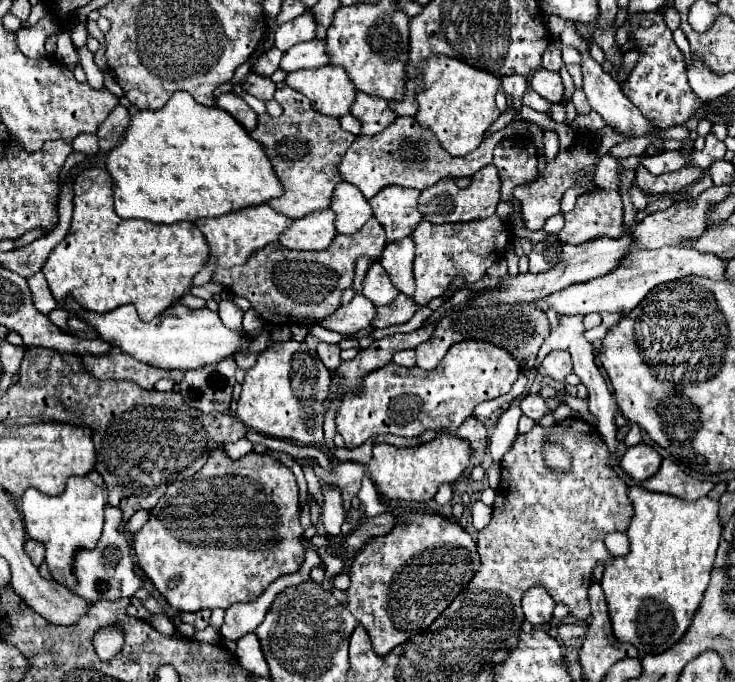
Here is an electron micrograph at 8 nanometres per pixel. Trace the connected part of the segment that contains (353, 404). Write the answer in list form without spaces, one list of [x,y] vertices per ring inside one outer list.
[[[464,340],[446,352],[436,370],[406,368],[390,362],[370,372],[370,376],[362,380],[362,392],[358,392],[358,396],[342,398],[336,428],[344,438],[344,446],[350,450],[376,434],[416,438],[426,430],[454,432],[472,416],[474,406],[508,394],[518,374],[520,366],[506,350],[488,342]]]

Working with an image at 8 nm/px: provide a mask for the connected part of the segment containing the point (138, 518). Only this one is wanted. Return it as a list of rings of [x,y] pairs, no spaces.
[[[138,510],[130,520],[128,520],[128,524],[126,524],[126,530],[128,532],[138,532],[144,524],[146,524],[146,520],[148,520],[148,512],[144,512],[144,510]]]

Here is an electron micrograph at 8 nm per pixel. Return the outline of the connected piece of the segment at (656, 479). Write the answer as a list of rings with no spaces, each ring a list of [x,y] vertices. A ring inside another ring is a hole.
[[[662,460],[660,470],[642,482],[642,486],[650,492],[660,492],[660,494],[672,494],[684,500],[698,500],[706,496],[714,484],[710,482],[700,482],[692,476],[688,476],[684,470],[680,470],[678,464],[670,460]]]

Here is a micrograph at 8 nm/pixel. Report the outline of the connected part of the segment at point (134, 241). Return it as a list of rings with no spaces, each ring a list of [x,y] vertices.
[[[90,168],[80,172],[74,180],[74,216],[72,226],[62,240],[46,258],[42,274],[52,290],[52,296],[60,306],[72,296],[84,310],[104,314],[122,304],[134,304],[138,316],[150,322],[162,314],[170,304],[182,298],[192,288],[192,278],[202,270],[208,258],[208,244],[202,232],[192,222],[174,224],[154,224],[144,220],[124,220],[118,218],[112,206],[112,180],[104,168]]]

